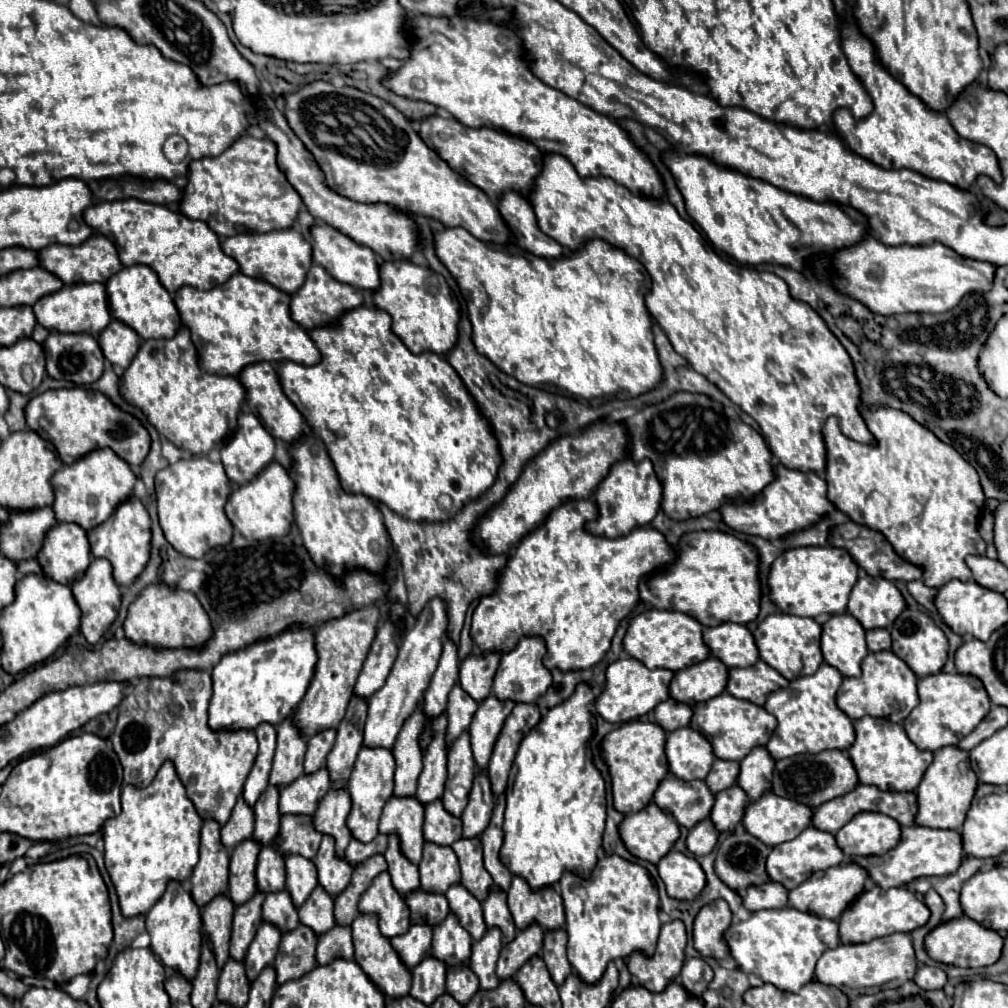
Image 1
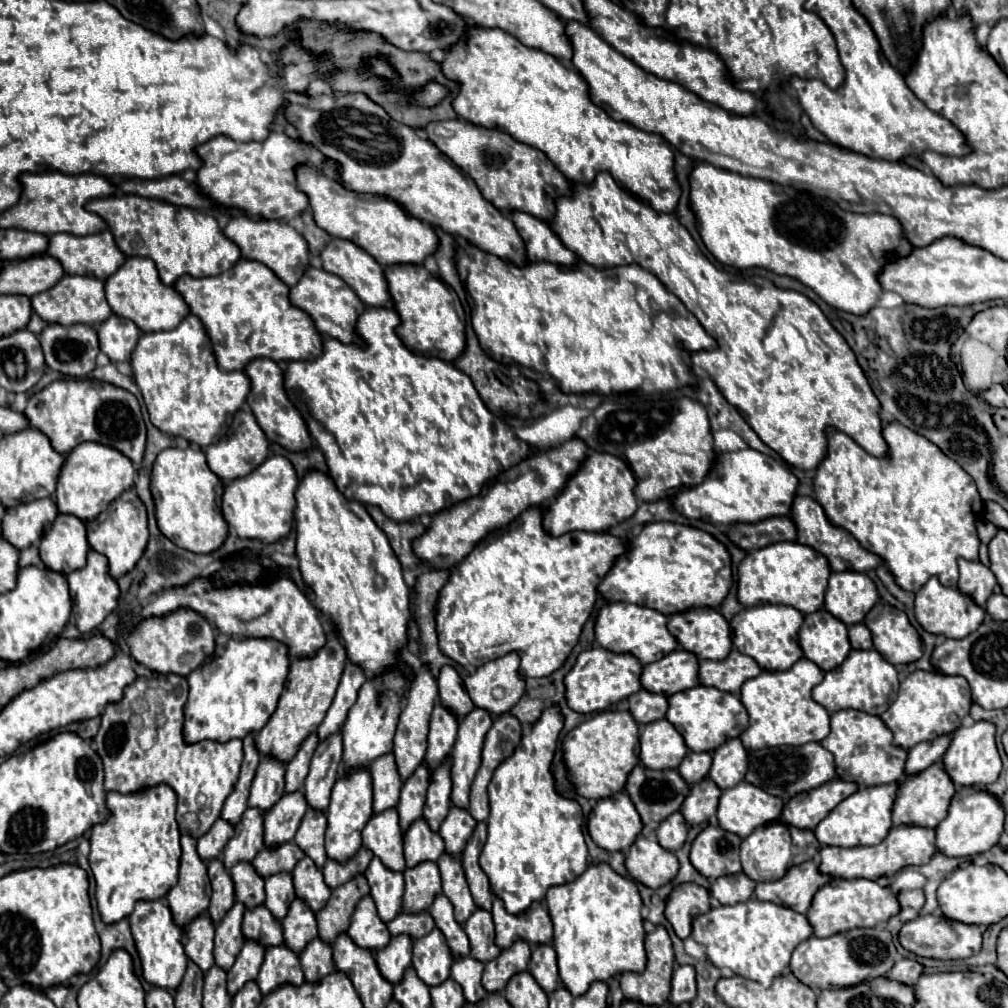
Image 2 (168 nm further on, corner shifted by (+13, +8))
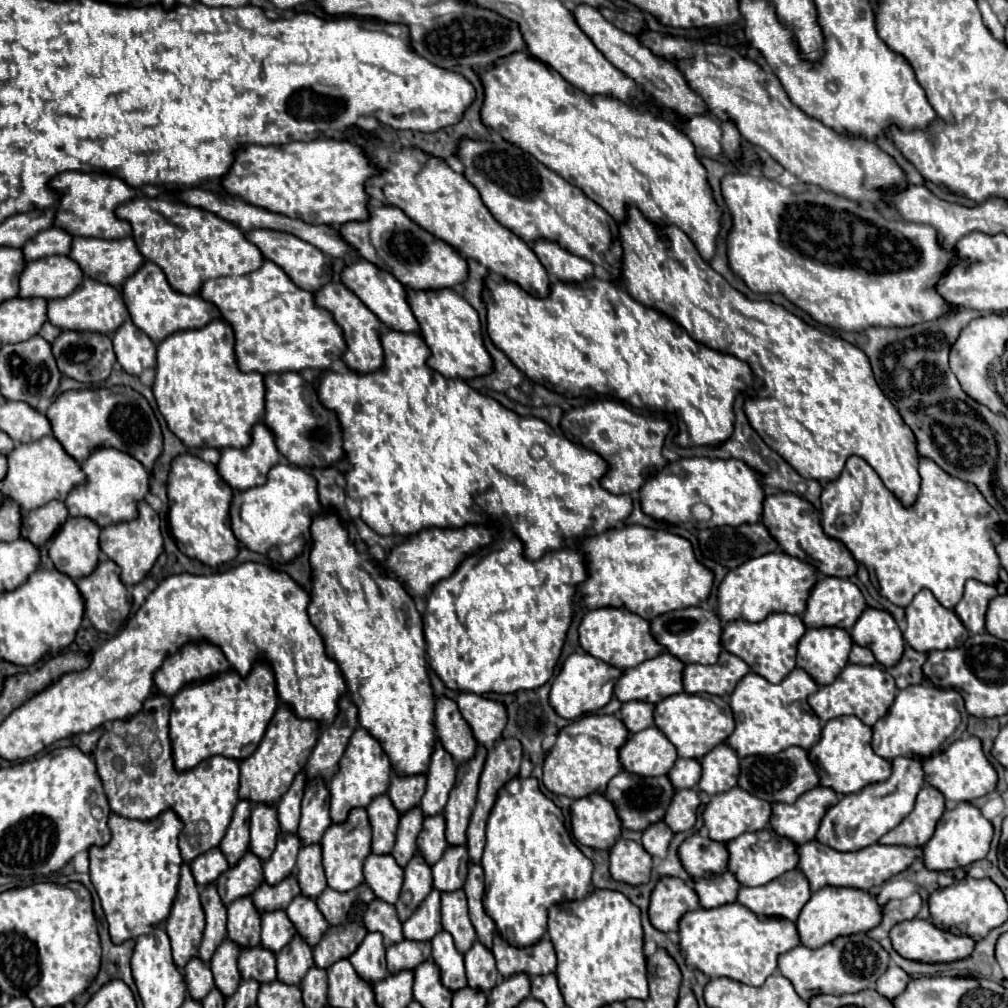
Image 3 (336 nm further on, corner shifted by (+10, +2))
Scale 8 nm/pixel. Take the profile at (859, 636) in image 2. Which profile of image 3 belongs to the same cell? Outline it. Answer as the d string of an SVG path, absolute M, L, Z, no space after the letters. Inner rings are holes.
M852 646L852 652L850 652L850 662L852 664L862 664L862 666L874 666L876 660L874 660L874 654L868 650L868 648L862 648L862 646Z

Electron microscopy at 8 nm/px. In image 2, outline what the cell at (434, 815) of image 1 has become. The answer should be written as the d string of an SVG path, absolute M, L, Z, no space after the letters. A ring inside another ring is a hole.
M417 818L405 832L405 860L407 866L415 866L425 860L437 860L445 850L445 840L439 832L433 832L425 818Z

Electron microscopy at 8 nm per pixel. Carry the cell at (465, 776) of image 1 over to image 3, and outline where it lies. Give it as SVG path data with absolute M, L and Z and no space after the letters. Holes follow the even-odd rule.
M432 816L424 820L422 832L418 836L418 852L420 856L424 856L424 860L428 860L428 866L436 864L436 860L440 860L440 856L444 854L444 848L448 848L444 828L444 816Z

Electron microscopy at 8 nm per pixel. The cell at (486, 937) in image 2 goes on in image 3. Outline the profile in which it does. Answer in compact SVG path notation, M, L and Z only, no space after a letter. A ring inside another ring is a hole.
M474 942L474 946L464 954L464 958L466 958L466 976L470 988L480 988L482 992L490 992L500 982L494 956L480 942Z

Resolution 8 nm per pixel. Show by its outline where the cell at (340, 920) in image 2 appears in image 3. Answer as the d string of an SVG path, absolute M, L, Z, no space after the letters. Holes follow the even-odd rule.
M348 922L342 928L330 928L328 934L318 942L318 946L314 946L314 964L318 968L328 968L336 960L350 958L364 936L366 930L362 922Z

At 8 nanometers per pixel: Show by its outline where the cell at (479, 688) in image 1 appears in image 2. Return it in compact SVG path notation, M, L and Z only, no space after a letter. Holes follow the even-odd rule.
M443 666L441 674L437 678L437 686L439 686L439 698L441 702L451 708L459 718L463 718L467 712L471 712L473 700L469 698L465 686L463 686L463 678L461 674L453 668L453 666Z

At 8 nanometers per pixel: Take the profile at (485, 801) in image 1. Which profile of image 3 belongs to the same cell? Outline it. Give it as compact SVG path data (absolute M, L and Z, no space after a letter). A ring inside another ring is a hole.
M448 846L444 856L432 866L434 888L438 892L454 892L464 886L468 872L468 852L466 846Z

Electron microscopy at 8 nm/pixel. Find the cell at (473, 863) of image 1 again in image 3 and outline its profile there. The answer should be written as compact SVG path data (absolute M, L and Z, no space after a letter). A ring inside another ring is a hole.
M464 890L442 894L442 928L452 934L460 954L466 954L474 944L476 932L468 916Z

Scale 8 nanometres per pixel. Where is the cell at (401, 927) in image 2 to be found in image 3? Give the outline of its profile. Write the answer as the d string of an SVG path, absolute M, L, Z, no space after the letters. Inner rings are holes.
M402 940L386 950L386 962L390 972L404 972L404 968L414 970L424 960L430 960L430 942Z

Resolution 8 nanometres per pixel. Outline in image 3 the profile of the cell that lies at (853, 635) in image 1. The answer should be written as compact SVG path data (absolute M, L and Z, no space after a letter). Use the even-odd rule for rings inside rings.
M810 628L798 644L796 666L806 670L818 686L832 680L848 664L852 638L842 628Z

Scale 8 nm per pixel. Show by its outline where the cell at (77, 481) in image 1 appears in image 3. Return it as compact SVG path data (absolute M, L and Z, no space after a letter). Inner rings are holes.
M100 448L88 460L82 462L82 468L88 480L68 494L66 508L70 516L86 516L94 520L100 528L124 520L134 520L138 516L136 504L144 500L150 492L150 472L144 468L144 464L140 464L126 452L114 448Z

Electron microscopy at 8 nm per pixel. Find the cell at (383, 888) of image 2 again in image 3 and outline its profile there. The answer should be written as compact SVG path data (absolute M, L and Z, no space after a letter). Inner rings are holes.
M374 898L368 904L368 910L364 912L362 924L368 932L380 932L386 948L388 948L388 944L396 944L396 940L404 940L402 924L396 916L394 906L388 902L382 902L378 898Z

